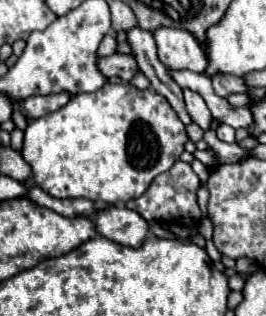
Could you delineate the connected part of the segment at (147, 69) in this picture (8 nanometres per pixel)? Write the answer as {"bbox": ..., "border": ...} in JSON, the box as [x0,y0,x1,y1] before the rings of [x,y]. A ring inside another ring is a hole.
{"bbox":[127,28,193,124],"border":[[[131,28],[131,32],[127,32],[127,36],[129,36],[129,44],[133,48],[133,56],[141,68],[141,72],[149,78],[151,88],[171,102],[171,106],[175,108],[175,112],[183,120],[183,124],[191,124],[193,120],[185,110],[185,100],[183,100],[181,88],[177,86],[177,82],[169,76],[167,68],[157,58],[153,34],[143,32],[141,28]]]}

